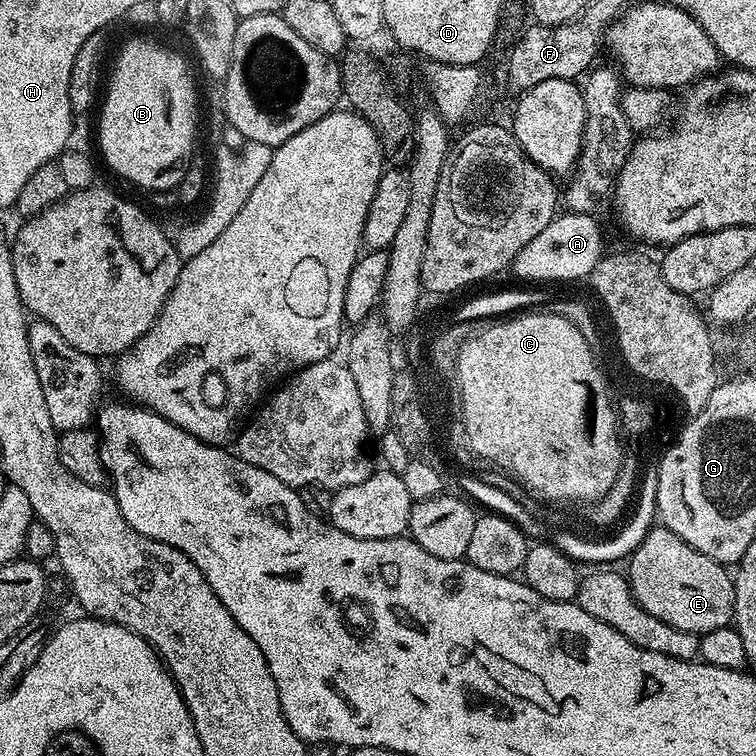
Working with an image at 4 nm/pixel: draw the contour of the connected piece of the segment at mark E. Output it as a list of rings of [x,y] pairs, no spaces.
[[[654,526],[642,538],[642,542],[633,550],[632,555],[627,557],[628,572],[626,579],[638,606],[646,610],[646,614],[654,614],[666,626],[674,626],[683,632],[703,634],[710,630],[729,627],[734,617],[734,576],[725,565],[714,562],[714,558],[706,558],[694,546],[682,542],[678,534],[674,534],[663,526]]]

